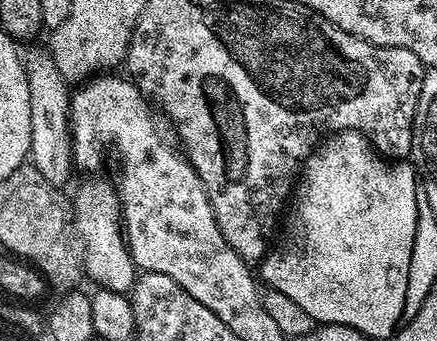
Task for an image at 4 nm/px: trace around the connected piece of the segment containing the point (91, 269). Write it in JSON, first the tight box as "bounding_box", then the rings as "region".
{"bounding_box":[73,180,137,293],"region":[[[91,180],[81,185],[79,193],[73,196],[73,224],[81,241],[81,263],[86,275],[92,276],[99,288],[130,293],[135,287],[137,269],[127,249],[116,185],[107,180]]]}

